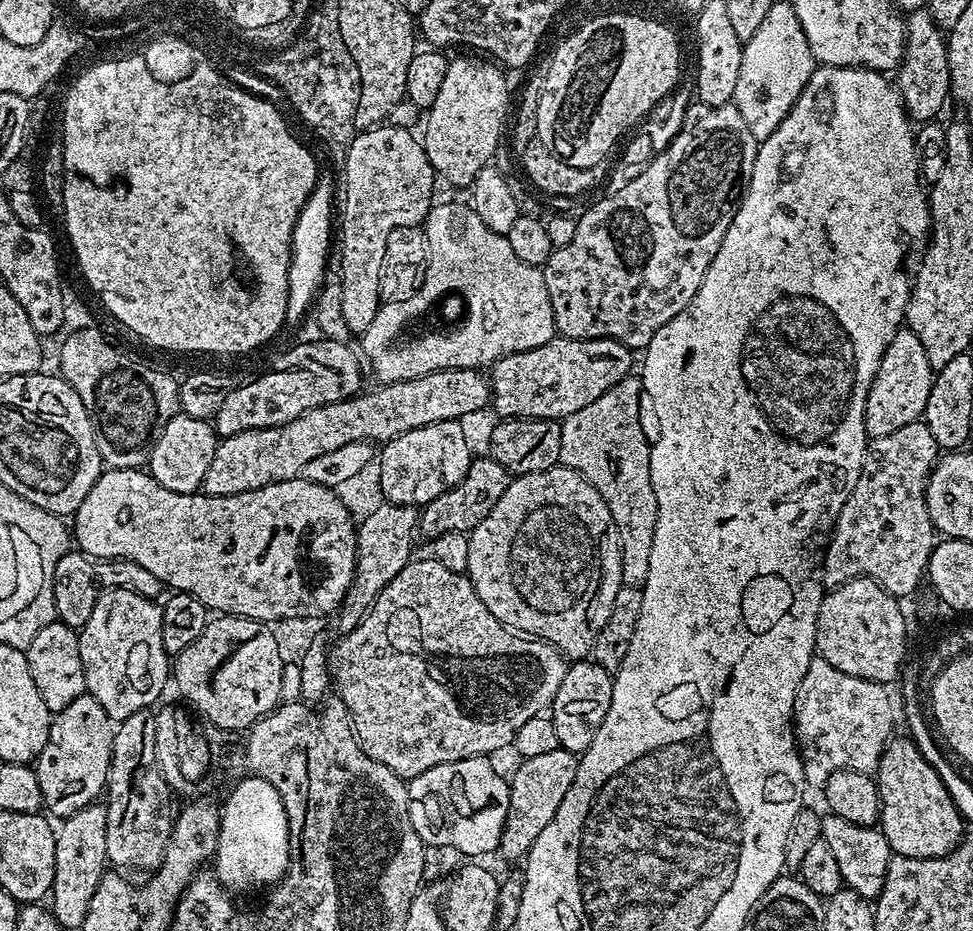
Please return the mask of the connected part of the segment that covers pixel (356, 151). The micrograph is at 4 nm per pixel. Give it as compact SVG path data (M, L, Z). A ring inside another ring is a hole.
M377 126L374 128L366 128L357 131L353 136L351 144L347 145L344 156L344 201L338 204L338 240L340 236L340 277L338 283L340 285L340 318L345 329L348 328L356 334L363 334L370 326L370 322L374 322L374 314L378 314L381 306L380 299L380 271L384 265L384 255L386 254L386 238L390 234L390 230L398 230L402 226L410 226L415 228L423 225L424 220L428 217L428 211L432 209L434 197L432 197L432 187L438 184L438 177L430 166L430 158L426 158L426 150L423 143L419 139L416 140L404 128L384 128L388 126Z

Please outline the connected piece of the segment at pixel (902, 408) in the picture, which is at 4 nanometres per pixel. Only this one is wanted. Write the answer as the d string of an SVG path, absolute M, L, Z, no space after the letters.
M901 326L891 337L864 403L864 425L869 437L894 434L894 430L921 419L926 410L926 398L930 398L934 370L926 358L926 350L922 350L922 342L918 342L918 334Z

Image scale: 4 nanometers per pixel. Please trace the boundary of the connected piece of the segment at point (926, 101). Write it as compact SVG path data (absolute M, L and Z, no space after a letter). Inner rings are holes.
M927 8L907 13L904 21L904 57L894 76L894 87L900 91L904 110L916 122L932 122L950 100L950 66L945 33L930 18Z

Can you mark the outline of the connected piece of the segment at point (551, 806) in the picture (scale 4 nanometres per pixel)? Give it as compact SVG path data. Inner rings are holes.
M558 747L529 760L521 759L519 763L516 773L510 776L508 786L510 806L506 814L504 828L500 831L500 847L498 849L499 855L502 854L506 859L517 860L517 862L523 861L527 857L538 834L542 834L542 830L546 830L546 826L550 826L550 818L554 818L554 814L558 814L558 806L562 806L562 798L566 798L566 790L570 790L570 786L574 782L574 774L578 774L580 761L577 753Z

